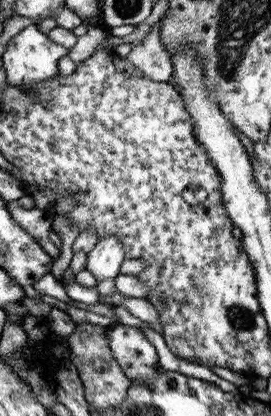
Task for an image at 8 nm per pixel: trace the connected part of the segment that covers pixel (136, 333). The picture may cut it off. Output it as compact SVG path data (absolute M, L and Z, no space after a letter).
M114 324L106 328L106 340L110 356L122 368L132 386L152 390L152 386L156 386L156 382L160 380L160 374L166 372L158 360L154 346L146 340L142 330Z

